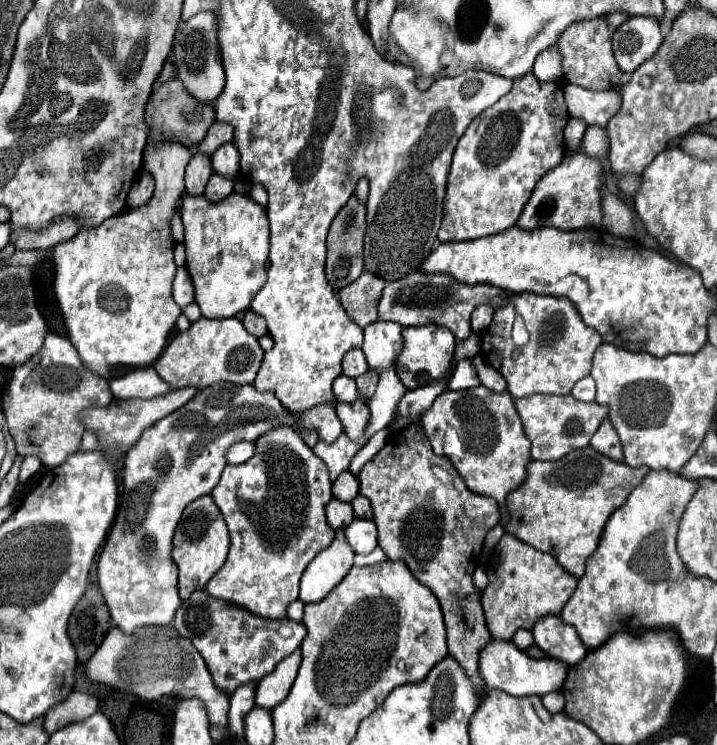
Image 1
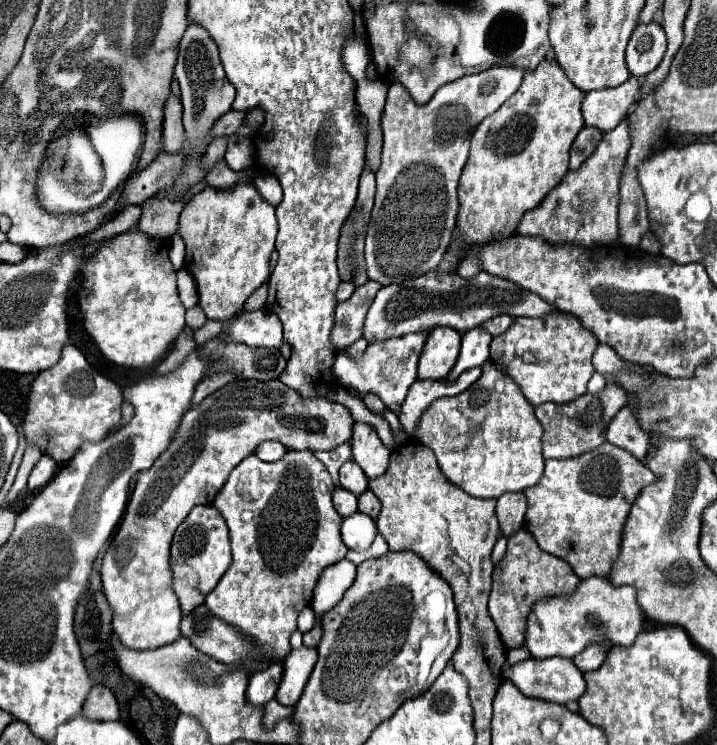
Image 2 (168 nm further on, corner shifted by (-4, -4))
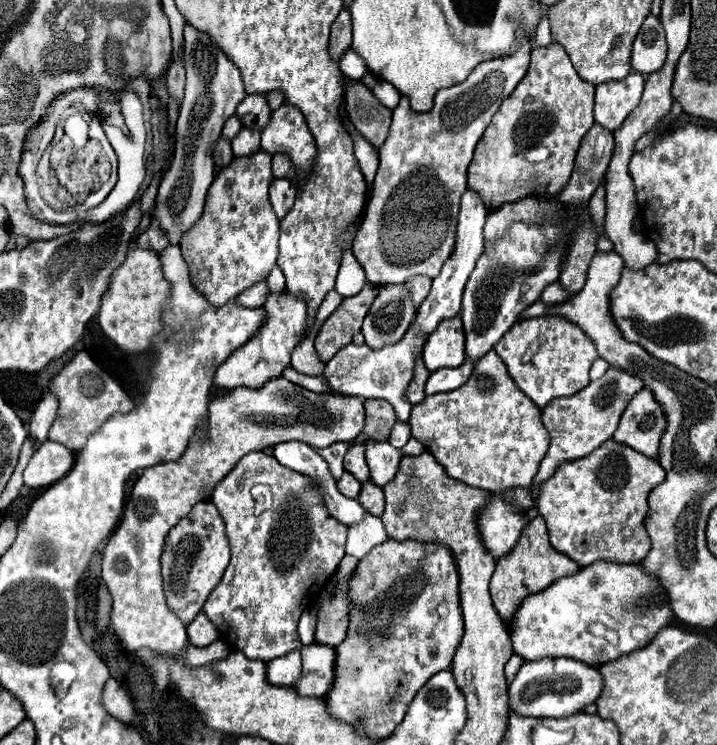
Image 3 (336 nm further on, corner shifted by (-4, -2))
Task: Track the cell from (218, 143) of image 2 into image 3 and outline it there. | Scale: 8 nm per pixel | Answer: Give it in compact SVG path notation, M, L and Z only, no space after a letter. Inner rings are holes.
M232 115L226 123L224 123L224 129L222 129L222 137L224 139L228 139L228 141L232 141L236 135L238 135L238 131L242 129L242 125L240 125L240 119L236 117L236 115Z

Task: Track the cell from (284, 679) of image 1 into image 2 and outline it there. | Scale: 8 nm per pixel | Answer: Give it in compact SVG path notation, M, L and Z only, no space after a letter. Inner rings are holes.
M314 647L294 649L286 657L282 683L280 683L280 689L276 693L276 699L282 705L296 705L298 703L316 661L318 661L318 651Z

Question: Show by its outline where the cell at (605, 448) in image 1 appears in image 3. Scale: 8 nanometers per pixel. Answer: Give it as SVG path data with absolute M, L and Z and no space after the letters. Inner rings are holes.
M642 389L632 397L626 411L622 413L612 439L636 449L646 457L656 457L664 427L666 419L660 405L654 401L648 389Z

